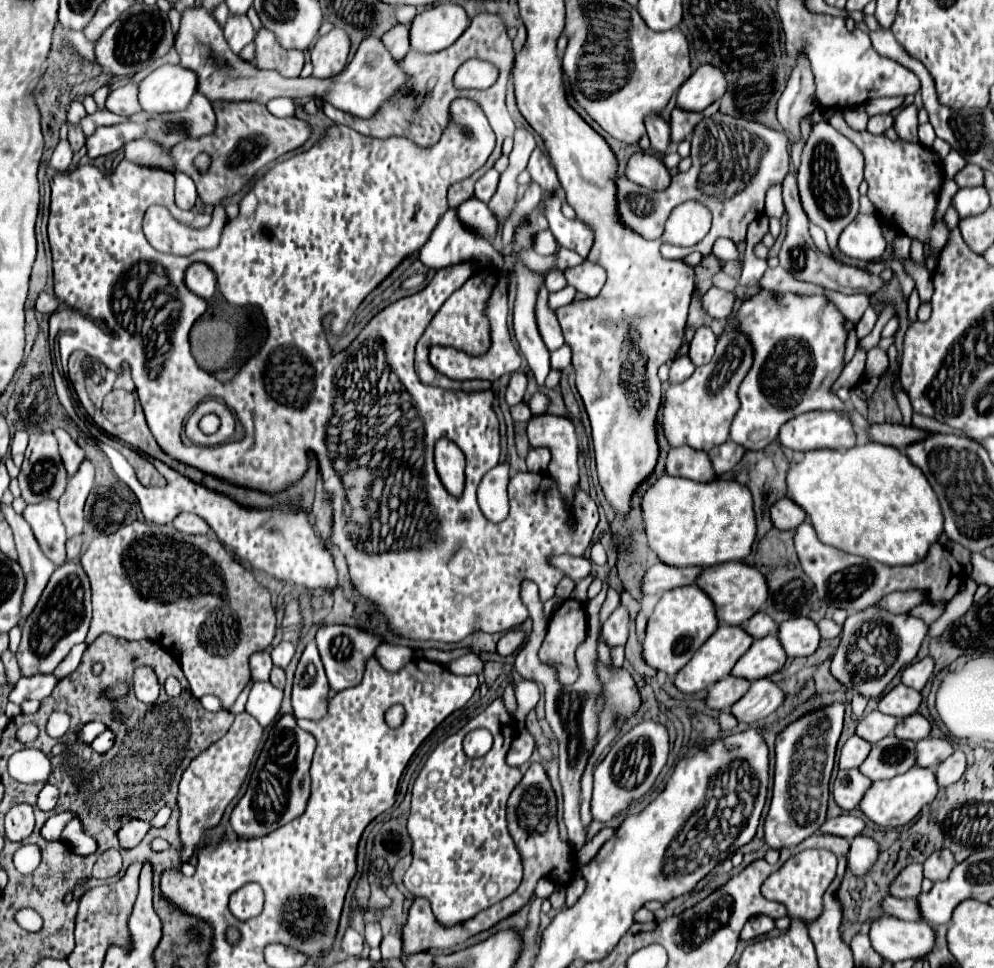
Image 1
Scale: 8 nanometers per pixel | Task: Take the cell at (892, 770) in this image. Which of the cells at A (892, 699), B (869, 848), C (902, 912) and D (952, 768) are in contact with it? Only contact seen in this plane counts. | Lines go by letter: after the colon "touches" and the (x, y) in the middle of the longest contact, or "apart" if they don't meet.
A: apart
B: apart
C: apart
D: apart

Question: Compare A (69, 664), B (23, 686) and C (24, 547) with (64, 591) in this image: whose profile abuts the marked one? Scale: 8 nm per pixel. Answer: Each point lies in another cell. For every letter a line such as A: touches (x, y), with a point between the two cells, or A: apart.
A: touches (66, 655)
B: touches (37, 674)
C: touches (39, 597)

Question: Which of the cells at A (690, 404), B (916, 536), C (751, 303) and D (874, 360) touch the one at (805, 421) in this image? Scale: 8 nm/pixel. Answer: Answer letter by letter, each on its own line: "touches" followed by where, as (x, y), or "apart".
A: apart
B: touches (830, 448)
C: touches (820, 410)
D: apart

